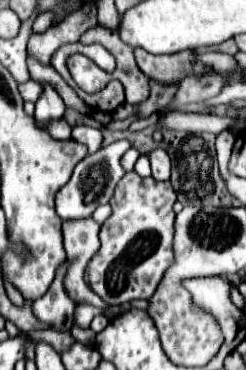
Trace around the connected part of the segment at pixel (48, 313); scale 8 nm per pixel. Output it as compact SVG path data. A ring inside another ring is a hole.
M66 262L56 272L56 278L54 278L52 286L48 288L48 292L42 298L32 302L32 312L36 314L36 318L42 324L48 324L56 332L66 332L74 324L74 308L76 306L64 292L64 286L62 286L64 272L66 272Z

